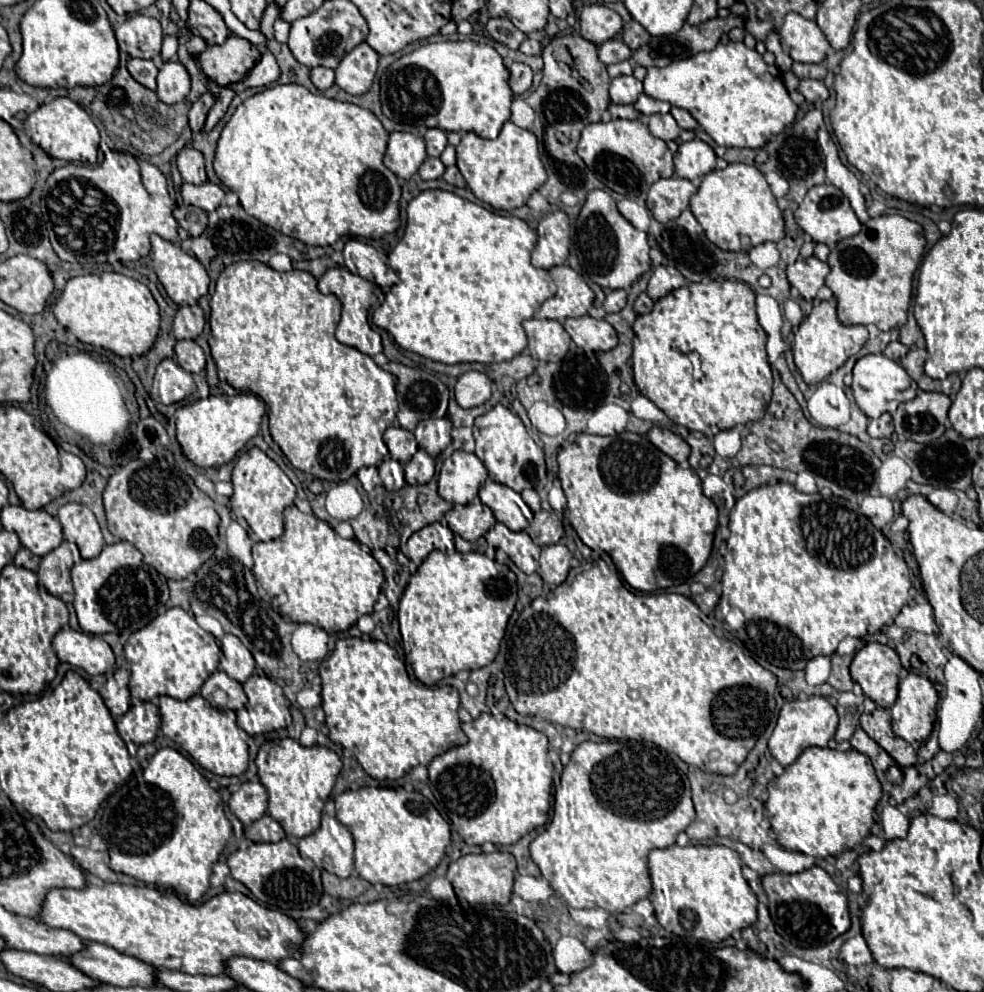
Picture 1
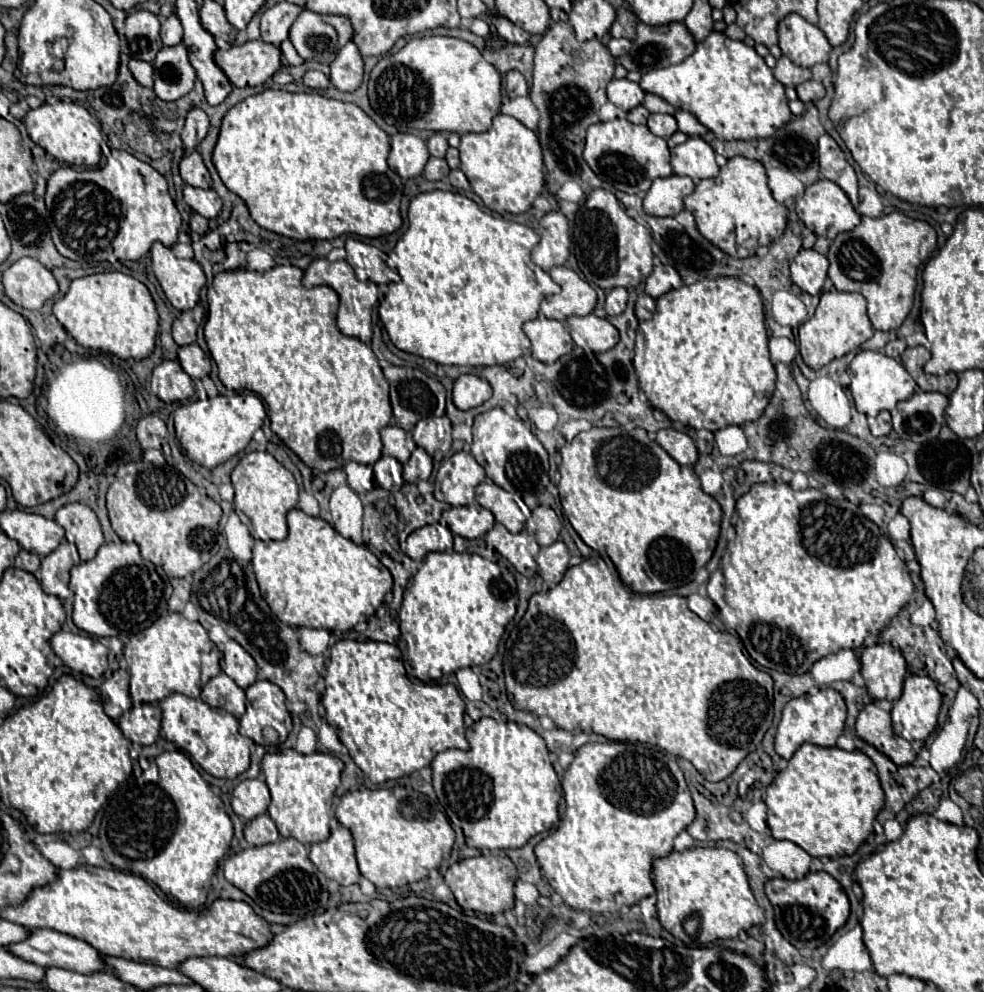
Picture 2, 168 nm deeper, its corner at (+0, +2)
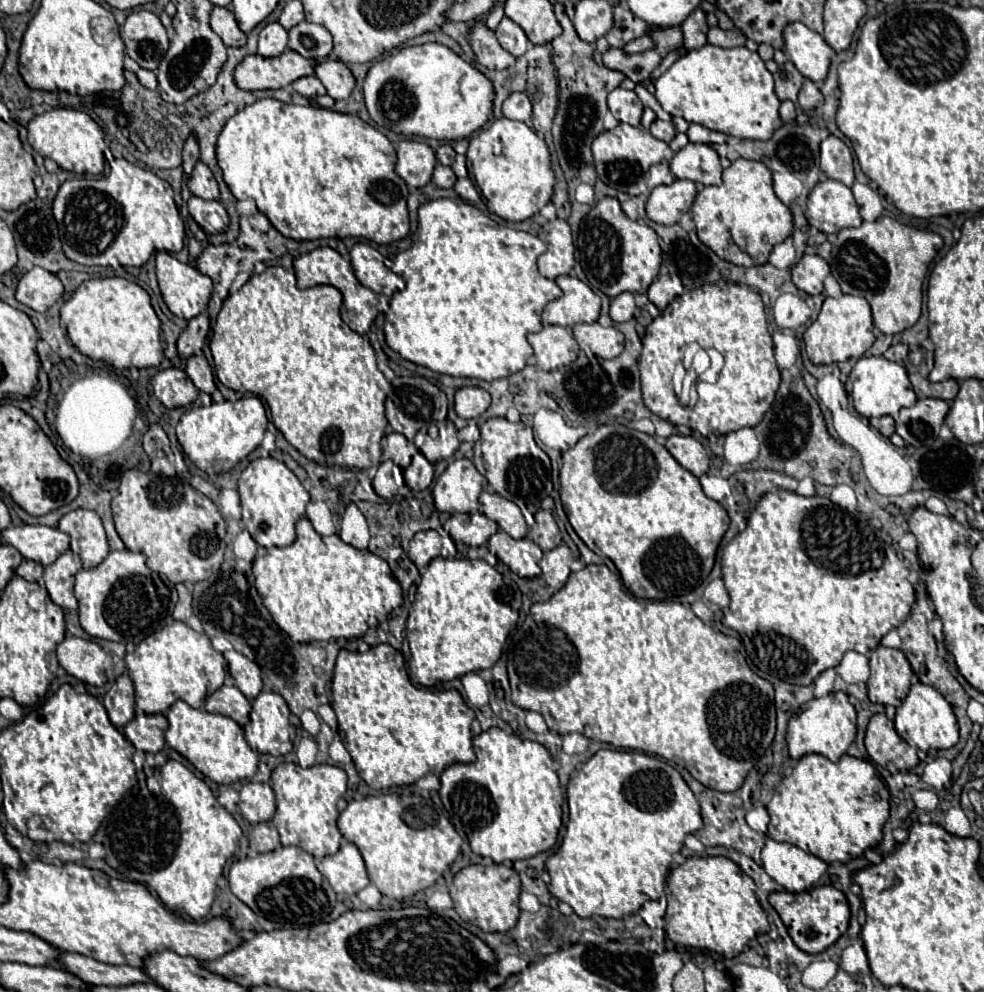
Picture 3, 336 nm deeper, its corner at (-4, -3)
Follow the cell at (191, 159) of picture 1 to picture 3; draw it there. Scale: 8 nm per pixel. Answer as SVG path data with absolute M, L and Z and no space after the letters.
M202 161L196 163L192 177L188 179L188 187L190 187L192 195L202 197L202 199L218 199L220 197L218 183L216 183L212 171Z

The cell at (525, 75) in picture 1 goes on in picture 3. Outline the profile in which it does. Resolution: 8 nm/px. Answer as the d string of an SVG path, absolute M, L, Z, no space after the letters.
M512 93L504 105L502 105L502 113L508 119L518 119L518 121L526 121L532 115L532 103L524 93Z

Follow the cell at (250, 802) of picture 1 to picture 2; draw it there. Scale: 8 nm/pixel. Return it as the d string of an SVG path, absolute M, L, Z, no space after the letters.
M242 780L232 792L232 808L238 818L252 820L260 814L266 814L270 804L270 792L264 780Z

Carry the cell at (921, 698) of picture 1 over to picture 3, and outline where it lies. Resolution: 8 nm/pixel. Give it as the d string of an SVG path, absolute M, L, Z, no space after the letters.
M914 683L910 687L910 693L902 701L902 705L896 709L894 727L906 743L910 743L910 746L920 749L920 751L950 749L958 743L958 723L956 723L952 705L932 685Z

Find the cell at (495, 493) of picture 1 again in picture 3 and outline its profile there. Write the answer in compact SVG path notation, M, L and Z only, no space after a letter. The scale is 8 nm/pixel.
M494 491L480 493L480 511L498 523L514 539L528 537L528 531L535 525L534 513L518 507L516 503L498 497Z

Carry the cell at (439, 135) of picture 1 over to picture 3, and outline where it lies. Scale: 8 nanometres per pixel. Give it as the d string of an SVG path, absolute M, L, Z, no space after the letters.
M442 145L442 147L438 147L436 157L438 157L438 161L440 161L442 165L452 165L452 161L454 161L454 157L456 157L456 151L454 151L450 145Z

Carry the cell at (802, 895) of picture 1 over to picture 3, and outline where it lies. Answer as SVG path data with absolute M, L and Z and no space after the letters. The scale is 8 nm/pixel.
M832 885L812 887L802 893L790 893L790 891L778 893L776 891L770 895L770 905L776 909L780 919L784 921L796 947L806 953L812 953L812 955L826 951L848 929L850 909L848 909L846 895Z

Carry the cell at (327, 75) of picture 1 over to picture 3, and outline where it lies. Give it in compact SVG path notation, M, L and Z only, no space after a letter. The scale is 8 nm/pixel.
M308 75L308 77L300 77L292 83L294 91L300 93L302 97L308 97L308 99L314 99L314 97L320 97L320 95L326 95L326 89L324 85L318 81L318 77L314 75Z

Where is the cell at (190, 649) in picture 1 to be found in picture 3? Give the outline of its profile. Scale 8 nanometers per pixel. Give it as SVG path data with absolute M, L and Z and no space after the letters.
M180 621L166 625L136 645L134 653L126 655L126 665L136 689L136 707L144 713L166 713L178 699L194 709L202 709L206 697L222 687L226 677L226 661L222 653L214 651L204 633L196 633Z

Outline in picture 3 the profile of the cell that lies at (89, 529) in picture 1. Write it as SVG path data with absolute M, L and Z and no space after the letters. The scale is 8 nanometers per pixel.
M90 509L66 513L60 519L58 529L70 535L70 549L82 559L84 569L92 569L102 563L110 551L102 519Z

